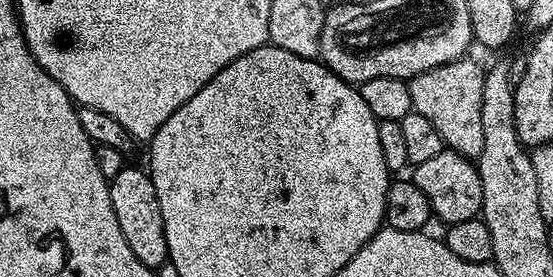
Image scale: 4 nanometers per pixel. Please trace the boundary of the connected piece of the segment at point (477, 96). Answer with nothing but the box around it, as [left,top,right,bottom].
[410,56,485,160]

